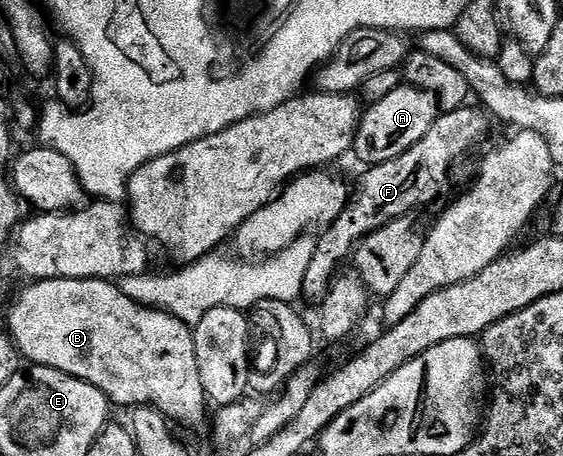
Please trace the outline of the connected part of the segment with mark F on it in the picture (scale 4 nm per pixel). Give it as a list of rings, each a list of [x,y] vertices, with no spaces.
[[[465,105],[456,111],[437,114],[434,125],[430,125],[422,141],[410,145],[406,153],[390,161],[371,164],[365,170],[368,172],[351,192],[346,209],[342,209],[339,217],[319,232],[321,235],[316,239],[314,257],[310,257],[310,266],[306,269],[306,281],[302,281],[305,300],[319,301],[326,297],[341,270],[339,267],[353,258],[356,248],[367,235],[382,229],[390,221],[411,216],[411,211],[428,206],[443,193],[452,166],[463,155],[470,154],[488,135],[488,112],[472,106]]]

